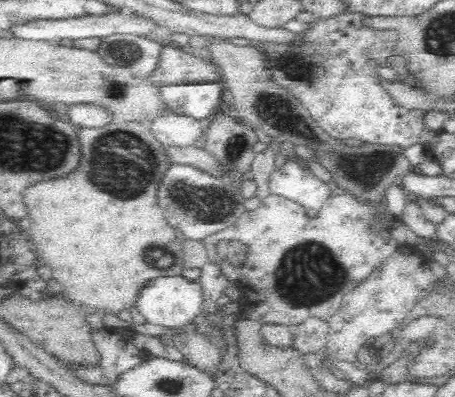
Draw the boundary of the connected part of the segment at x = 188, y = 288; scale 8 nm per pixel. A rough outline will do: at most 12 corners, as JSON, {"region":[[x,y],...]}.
{"region":[[152,280],[136,307],[148,323],[179,331],[203,312],[200,281]]}

